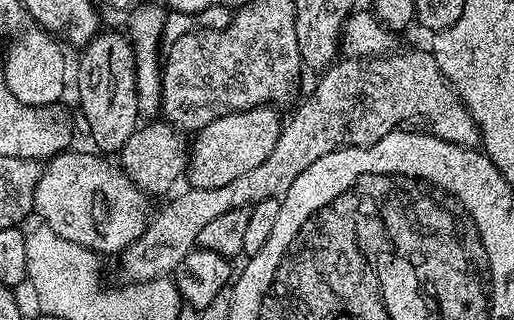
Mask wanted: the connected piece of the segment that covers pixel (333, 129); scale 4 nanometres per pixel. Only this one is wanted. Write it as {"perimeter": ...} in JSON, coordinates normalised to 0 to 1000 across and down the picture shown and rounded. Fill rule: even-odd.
{"perimeter":[[[840,156],[778,159],[737,172],[724,184],[671,178],[650,194],[648,206],[619,244],[626,247],[611,266],[609,288],[580,328],[578,350],[549,394],[543,441],[535,441],[535,466],[527,466],[527,491],[519,491],[512,516],[486,528],[482,541],[473,541],[442,578],[426,578],[426,591],[368,584],[354,609],[339,606],[327,625],[331,634],[307,672],[304,663],[292,681],[282,725],[245,784],[233,788],[235,847],[245,859],[241,869],[261,884],[284,884],[290,872],[335,863],[348,816],[356,816],[356,803],[364,803],[364,791],[383,769],[383,744],[391,719],[416,678],[428,678],[447,653],[488,650],[504,628],[547,622],[558,603],[558,591],[566,591],[574,553],[589,541],[589,528],[613,516],[621,491],[636,491],[636,478],[646,472],[658,472],[669,459],[720,459],[730,441],[753,428],[753,416],[774,403],[802,403],[823,422],[842,422],[848,434],[860,434],[895,459],[934,463],[936,406],[928,400],[928,384],[916,366],[909,328],[901,328],[901,316],[889,300],[887,278],[862,241]]]}

